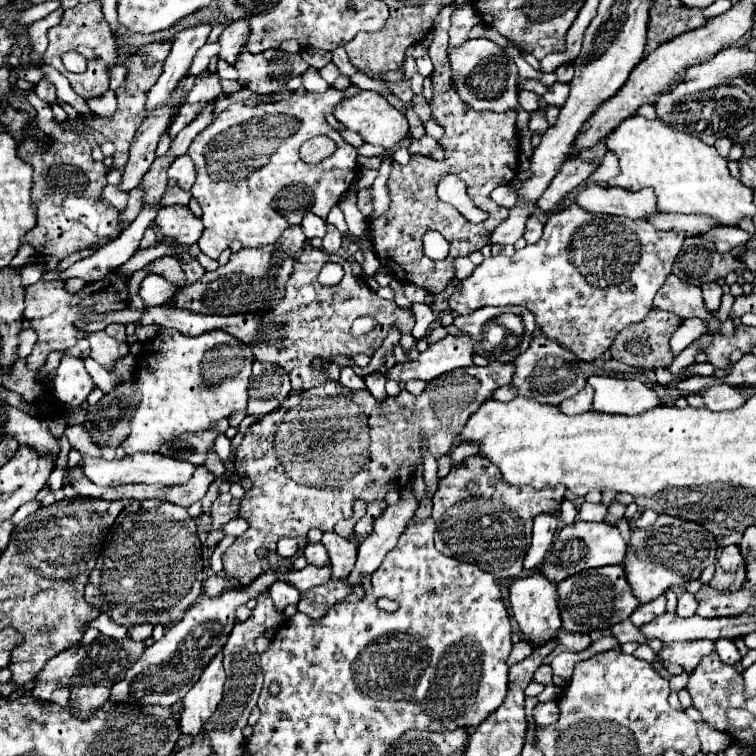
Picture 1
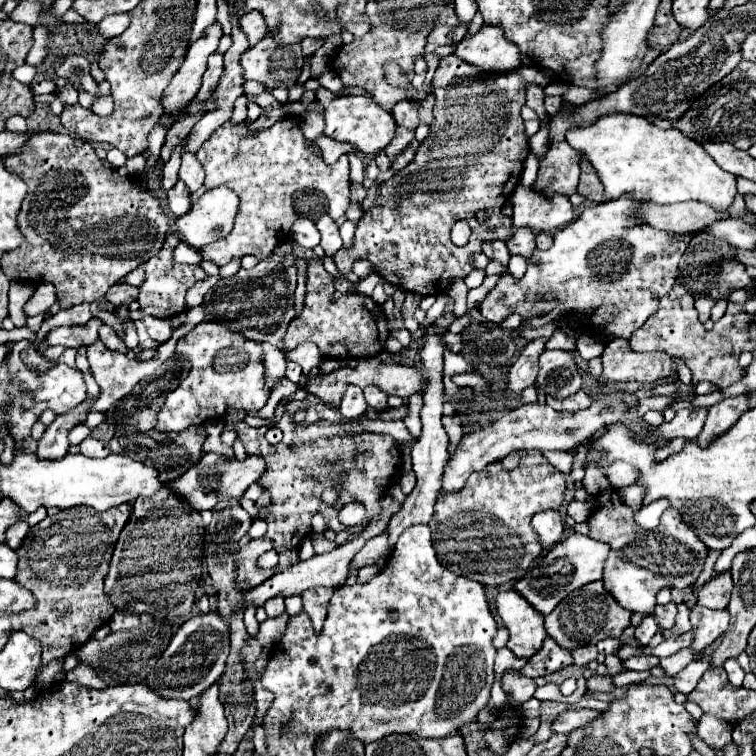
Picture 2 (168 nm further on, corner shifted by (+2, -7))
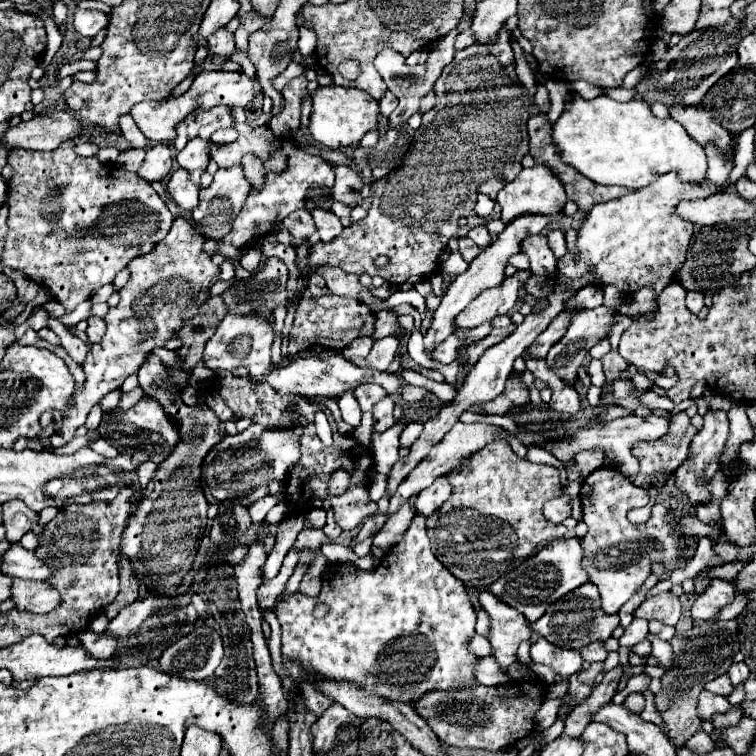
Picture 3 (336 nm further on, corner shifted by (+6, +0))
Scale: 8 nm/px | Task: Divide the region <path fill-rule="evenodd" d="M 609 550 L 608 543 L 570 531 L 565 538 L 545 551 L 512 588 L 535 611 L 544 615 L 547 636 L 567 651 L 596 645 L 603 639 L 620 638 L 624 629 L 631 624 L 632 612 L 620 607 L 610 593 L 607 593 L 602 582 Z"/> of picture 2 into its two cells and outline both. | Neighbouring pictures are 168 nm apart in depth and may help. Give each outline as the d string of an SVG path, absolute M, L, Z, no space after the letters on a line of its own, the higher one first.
M570 531L565 538L540 556L537 563L527 570L525 576L516 581L512 590L526 599L535 611L547 616L572 591L578 590L589 583L594 583L594 581L602 580L603 568L609 550L608 543Z
M602 580L594 581L580 589L572 591L552 613L544 616L544 627L547 636L557 642L557 645L574 651L589 645L596 645L599 641L608 638L620 638L629 624L631 624L632 612L620 607L604 586Z

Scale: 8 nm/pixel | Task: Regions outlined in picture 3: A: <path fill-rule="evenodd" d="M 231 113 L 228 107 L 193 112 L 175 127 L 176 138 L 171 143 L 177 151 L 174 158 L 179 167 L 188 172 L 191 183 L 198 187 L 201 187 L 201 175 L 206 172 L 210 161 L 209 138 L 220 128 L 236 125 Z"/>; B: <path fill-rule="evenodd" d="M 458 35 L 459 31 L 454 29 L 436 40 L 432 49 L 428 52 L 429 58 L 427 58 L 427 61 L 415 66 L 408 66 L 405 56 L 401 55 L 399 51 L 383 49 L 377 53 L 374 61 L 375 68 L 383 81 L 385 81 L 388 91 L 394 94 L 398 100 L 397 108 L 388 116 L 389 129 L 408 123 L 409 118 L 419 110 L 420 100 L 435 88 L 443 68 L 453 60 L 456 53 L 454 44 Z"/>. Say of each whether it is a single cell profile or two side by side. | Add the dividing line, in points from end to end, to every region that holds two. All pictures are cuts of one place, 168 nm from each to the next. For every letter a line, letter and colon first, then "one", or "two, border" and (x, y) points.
A: two, border (208, 141), (201, 137), (193, 137), (177, 152)
B: one

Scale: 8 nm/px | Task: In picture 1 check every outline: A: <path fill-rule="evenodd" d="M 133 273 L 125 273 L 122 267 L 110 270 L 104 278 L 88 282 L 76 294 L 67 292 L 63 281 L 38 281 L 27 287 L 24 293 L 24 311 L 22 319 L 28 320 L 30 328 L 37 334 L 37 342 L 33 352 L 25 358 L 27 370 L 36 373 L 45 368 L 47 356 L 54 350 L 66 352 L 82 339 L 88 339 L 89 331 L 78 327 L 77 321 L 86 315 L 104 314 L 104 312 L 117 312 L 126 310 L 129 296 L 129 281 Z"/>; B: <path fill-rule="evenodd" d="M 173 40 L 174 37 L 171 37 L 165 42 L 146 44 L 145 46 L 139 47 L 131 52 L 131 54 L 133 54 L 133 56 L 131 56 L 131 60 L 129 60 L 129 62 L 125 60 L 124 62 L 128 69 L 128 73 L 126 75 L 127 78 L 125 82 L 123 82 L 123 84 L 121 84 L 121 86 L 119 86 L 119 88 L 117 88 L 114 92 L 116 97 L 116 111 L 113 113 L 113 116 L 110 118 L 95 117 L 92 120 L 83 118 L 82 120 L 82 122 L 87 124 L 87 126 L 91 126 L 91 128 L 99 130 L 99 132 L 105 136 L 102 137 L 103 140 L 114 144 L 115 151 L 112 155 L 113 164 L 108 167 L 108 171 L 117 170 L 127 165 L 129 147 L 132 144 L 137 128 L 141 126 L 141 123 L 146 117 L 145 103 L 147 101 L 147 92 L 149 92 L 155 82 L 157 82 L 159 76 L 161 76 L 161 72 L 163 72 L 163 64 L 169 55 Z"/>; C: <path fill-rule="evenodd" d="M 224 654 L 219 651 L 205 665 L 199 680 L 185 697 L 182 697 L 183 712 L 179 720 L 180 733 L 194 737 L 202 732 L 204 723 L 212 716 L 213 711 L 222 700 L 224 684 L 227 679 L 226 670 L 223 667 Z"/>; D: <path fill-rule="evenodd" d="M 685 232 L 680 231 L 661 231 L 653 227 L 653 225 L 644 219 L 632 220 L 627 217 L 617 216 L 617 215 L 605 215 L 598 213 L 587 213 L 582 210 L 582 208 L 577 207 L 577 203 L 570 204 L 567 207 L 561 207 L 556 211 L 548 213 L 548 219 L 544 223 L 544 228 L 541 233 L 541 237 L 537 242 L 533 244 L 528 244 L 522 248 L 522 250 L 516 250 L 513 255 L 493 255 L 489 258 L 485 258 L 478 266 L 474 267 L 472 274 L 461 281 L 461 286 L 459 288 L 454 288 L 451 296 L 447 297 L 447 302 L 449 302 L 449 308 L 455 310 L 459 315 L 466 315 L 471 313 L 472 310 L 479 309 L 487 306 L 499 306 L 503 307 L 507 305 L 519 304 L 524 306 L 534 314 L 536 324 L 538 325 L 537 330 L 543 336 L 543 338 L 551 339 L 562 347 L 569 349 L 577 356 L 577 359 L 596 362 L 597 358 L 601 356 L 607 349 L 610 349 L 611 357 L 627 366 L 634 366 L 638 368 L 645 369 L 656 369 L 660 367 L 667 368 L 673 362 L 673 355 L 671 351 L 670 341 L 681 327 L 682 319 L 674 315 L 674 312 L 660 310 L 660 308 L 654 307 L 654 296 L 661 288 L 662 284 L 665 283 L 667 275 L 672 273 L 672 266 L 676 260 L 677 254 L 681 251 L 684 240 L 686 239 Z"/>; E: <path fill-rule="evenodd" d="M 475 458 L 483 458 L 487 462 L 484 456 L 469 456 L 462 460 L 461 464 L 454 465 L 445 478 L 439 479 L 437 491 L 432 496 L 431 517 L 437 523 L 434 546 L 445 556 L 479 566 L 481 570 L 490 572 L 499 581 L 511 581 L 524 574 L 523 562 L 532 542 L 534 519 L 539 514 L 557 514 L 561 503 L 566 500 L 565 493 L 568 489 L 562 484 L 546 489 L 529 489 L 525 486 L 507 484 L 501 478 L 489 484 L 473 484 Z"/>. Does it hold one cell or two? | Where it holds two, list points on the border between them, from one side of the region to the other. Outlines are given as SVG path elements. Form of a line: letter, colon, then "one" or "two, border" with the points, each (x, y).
A: one
B: one
C: one
D: two, border (653, 307), (638, 322), (629, 323), (615, 337), (609, 346), (610, 348)
E: one

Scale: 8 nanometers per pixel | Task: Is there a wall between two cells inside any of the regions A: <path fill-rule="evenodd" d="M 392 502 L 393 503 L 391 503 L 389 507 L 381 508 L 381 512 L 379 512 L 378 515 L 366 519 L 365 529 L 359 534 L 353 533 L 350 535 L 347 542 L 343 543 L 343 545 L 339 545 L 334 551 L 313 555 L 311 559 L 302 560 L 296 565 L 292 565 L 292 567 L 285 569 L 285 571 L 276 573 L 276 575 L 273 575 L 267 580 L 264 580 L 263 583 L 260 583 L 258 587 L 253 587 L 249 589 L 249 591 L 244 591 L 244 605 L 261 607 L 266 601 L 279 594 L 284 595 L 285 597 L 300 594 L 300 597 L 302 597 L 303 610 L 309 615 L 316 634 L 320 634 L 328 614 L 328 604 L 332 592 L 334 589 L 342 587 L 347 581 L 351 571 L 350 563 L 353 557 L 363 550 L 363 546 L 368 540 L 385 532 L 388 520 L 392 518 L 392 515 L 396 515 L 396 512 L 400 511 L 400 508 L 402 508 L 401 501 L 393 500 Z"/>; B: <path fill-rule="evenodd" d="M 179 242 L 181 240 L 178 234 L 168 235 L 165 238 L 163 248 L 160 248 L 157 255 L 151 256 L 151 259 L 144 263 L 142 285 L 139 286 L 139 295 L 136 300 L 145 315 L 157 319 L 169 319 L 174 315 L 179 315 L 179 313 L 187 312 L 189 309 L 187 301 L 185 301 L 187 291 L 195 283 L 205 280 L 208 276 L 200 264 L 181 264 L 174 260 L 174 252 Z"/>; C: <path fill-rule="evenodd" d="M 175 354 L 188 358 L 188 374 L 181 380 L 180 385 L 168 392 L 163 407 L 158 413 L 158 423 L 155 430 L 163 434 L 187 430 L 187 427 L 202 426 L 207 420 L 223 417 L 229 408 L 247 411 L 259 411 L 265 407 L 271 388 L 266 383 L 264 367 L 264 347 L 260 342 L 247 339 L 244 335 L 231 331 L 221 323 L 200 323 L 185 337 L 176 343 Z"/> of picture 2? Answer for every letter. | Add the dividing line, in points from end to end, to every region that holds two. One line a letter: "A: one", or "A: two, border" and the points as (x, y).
A: two, border (332, 591), (328, 587), (317, 585), (304, 590), (300, 594)
B: one
C: one

